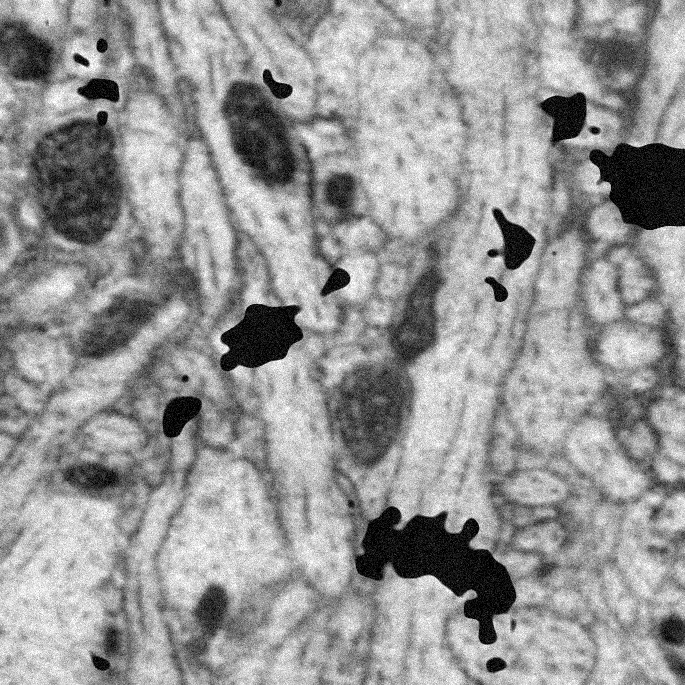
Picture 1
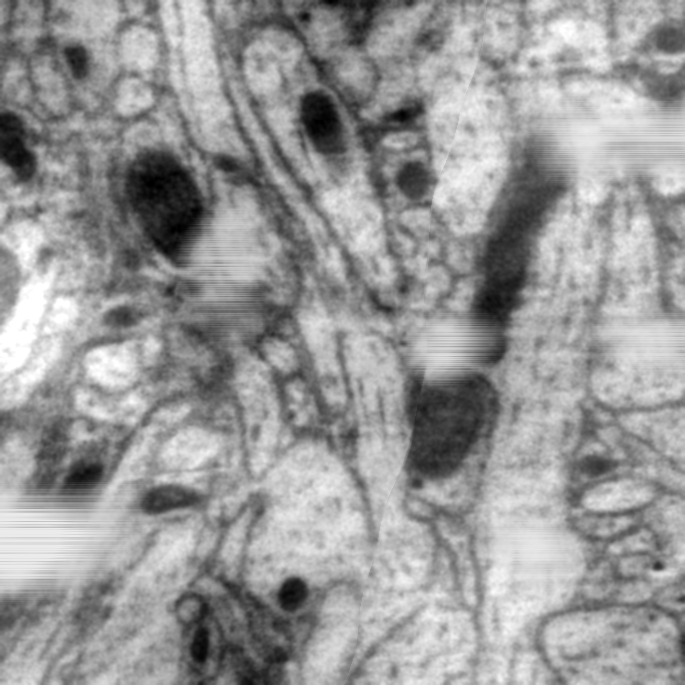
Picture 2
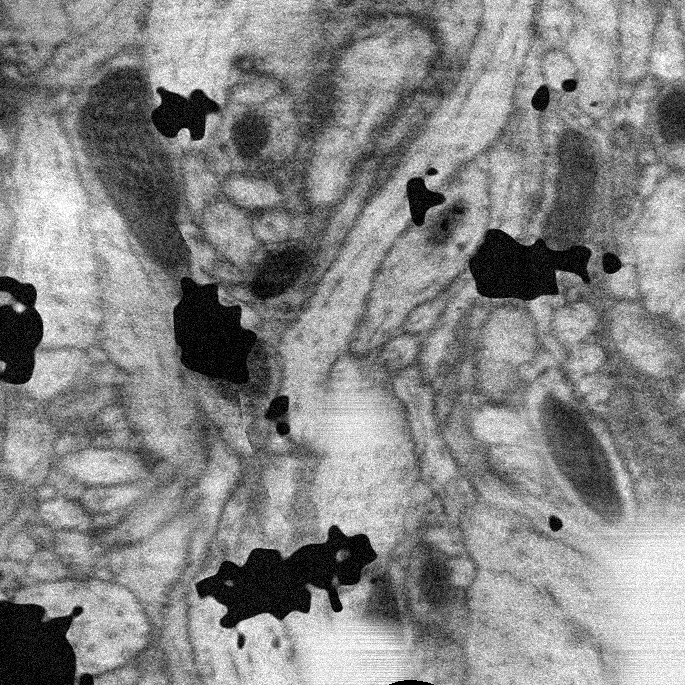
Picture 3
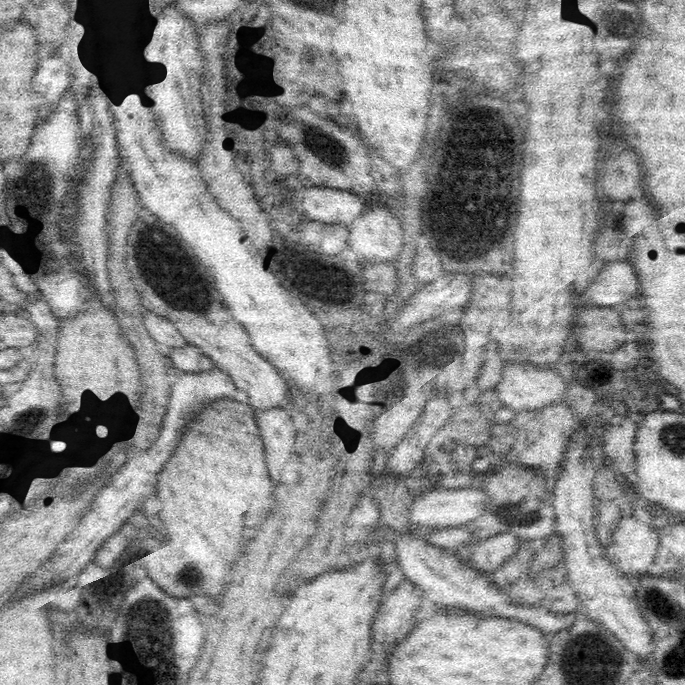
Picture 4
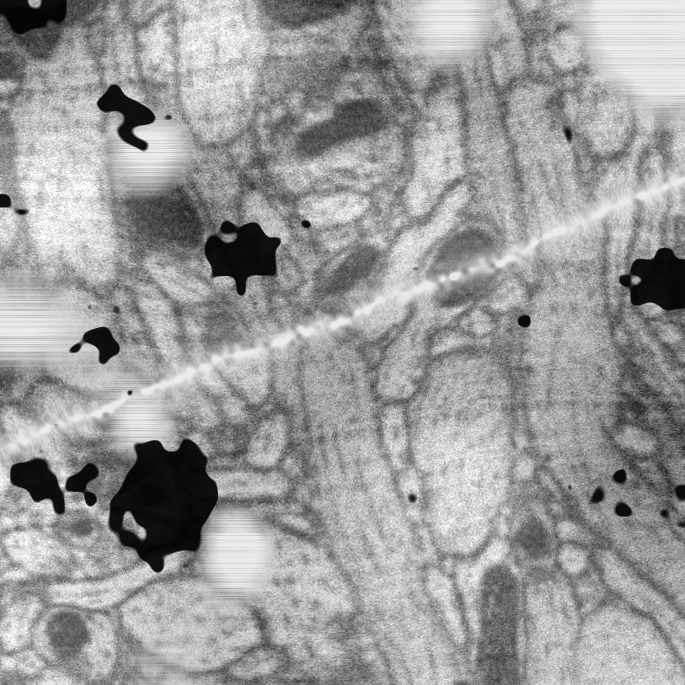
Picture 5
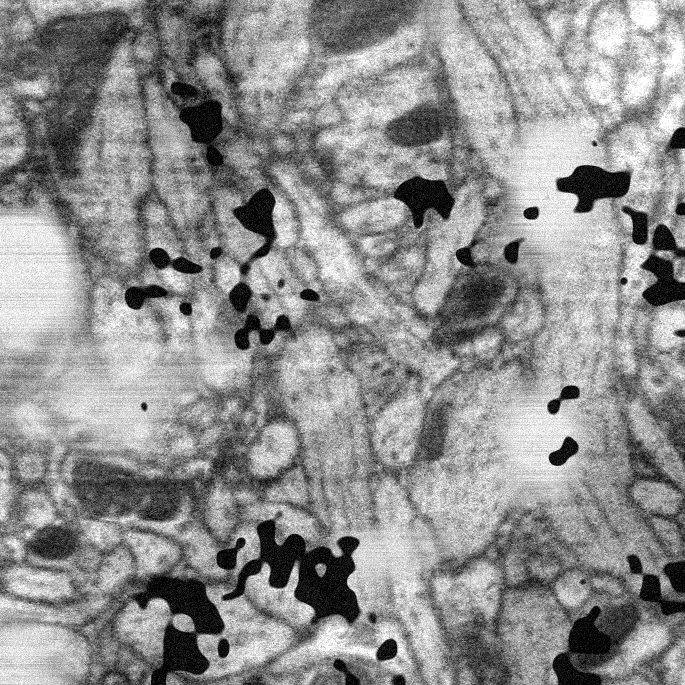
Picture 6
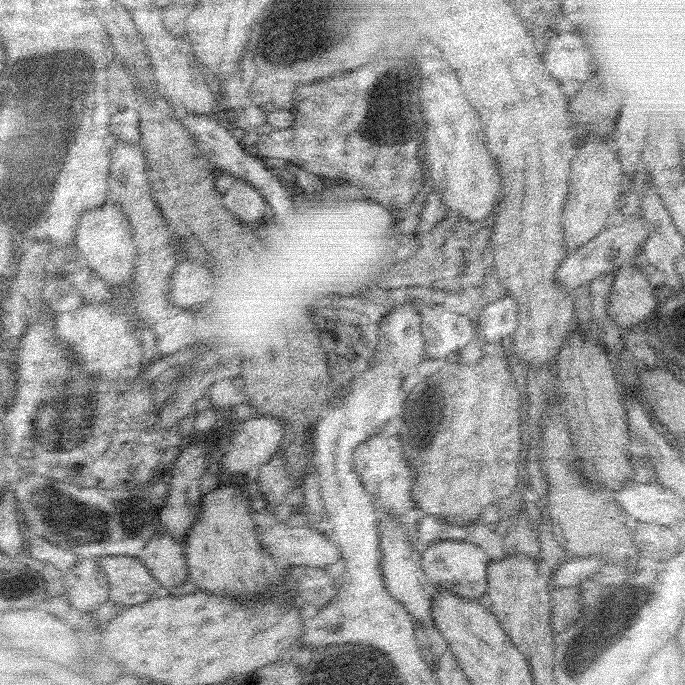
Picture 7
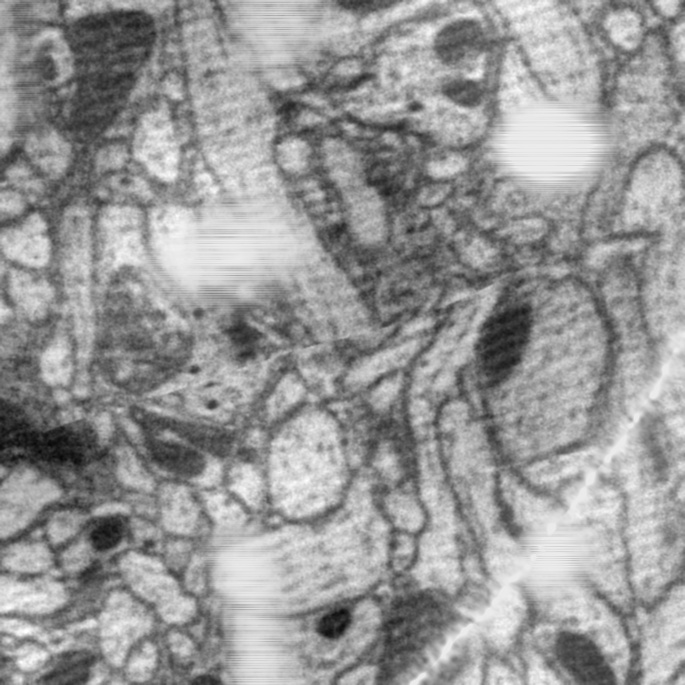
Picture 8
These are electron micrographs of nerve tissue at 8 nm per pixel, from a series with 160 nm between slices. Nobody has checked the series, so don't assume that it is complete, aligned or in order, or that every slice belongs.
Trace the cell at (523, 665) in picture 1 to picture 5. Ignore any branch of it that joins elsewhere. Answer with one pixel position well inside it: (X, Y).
(189, 625)

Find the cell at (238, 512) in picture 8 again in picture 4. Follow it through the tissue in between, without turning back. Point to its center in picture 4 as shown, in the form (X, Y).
(488, 555)

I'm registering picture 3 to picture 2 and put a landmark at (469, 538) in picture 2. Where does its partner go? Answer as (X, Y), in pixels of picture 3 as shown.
(216, 508)

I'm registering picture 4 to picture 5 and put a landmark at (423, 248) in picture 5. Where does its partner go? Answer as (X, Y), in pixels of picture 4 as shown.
(211, 256)

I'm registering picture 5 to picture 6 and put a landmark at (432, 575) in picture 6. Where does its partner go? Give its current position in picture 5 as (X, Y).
(450, 535)

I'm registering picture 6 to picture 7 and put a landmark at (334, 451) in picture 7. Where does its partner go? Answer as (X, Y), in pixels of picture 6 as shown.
(359, 442)

